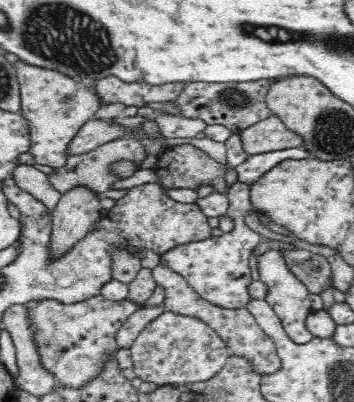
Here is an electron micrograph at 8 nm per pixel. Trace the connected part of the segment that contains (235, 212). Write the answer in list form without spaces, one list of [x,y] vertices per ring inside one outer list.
[[[239,180],[228,188],[229,210],[226,214],[234,220],[233,230],[221,236],[183,244],[161,256],[161,263],[185,277],[204,300],[221,308],[246,308],[251,300],[247,293],[247,285],[252,281],[249,258],[251,250],[259,244],[261,238],[243,221],[243,217],[252,211],[249,193],[249,185]]]

